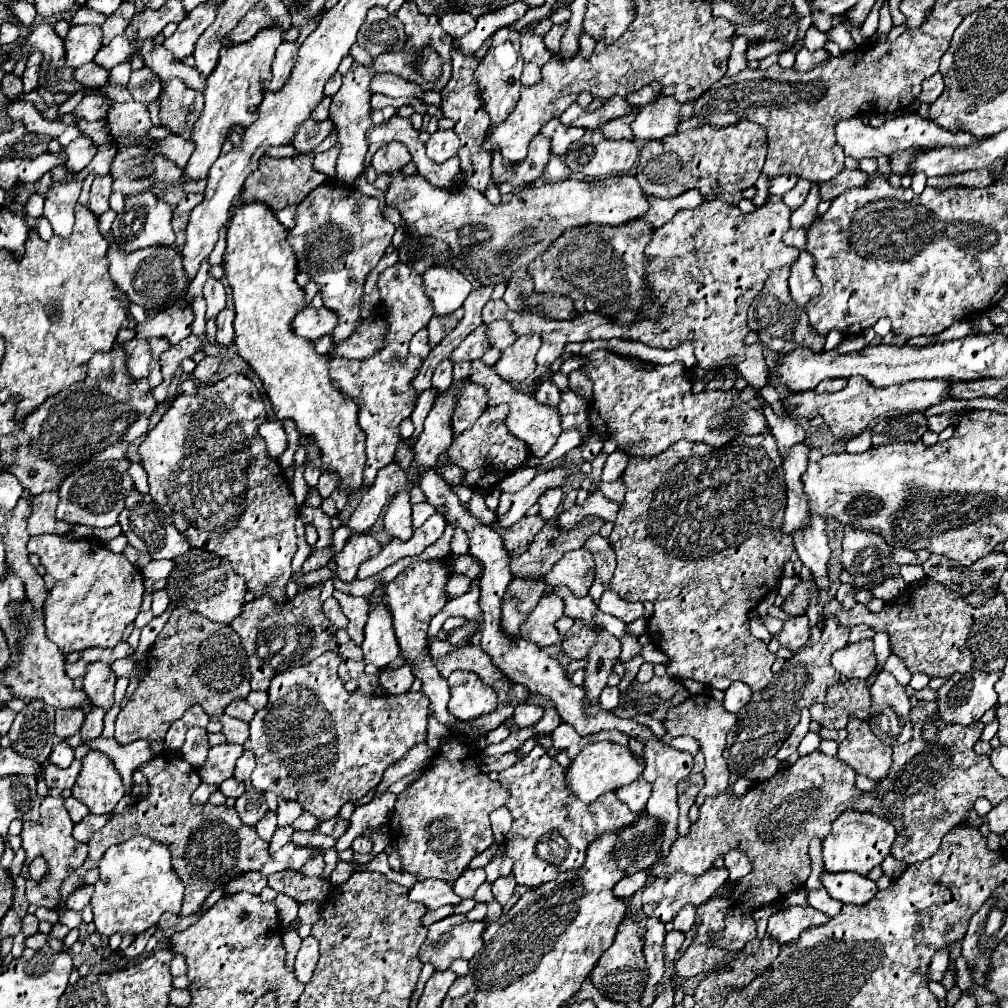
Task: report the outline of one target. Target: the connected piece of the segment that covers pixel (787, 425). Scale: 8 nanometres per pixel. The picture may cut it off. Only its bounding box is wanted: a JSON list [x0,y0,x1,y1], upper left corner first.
[763,404,805,458]

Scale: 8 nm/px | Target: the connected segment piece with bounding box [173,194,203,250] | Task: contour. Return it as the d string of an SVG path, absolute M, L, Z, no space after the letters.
M187 194L179 204L177 204L177 208L175 208L175 212L173 212L173 232L175 232L175 236L177 236L177 240L175 240L175 248L183 248L183 244L185 244L185 224L187 224L187 220L189 220L189 212L197 206L197 204L201 204L201 200L203 200L203 194Z

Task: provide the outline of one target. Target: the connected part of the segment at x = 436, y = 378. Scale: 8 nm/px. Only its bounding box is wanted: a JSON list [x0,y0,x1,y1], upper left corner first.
[433,358,453,390]

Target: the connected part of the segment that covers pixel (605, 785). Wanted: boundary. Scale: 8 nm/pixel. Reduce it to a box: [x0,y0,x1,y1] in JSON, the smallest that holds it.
[565,742,645,804]

